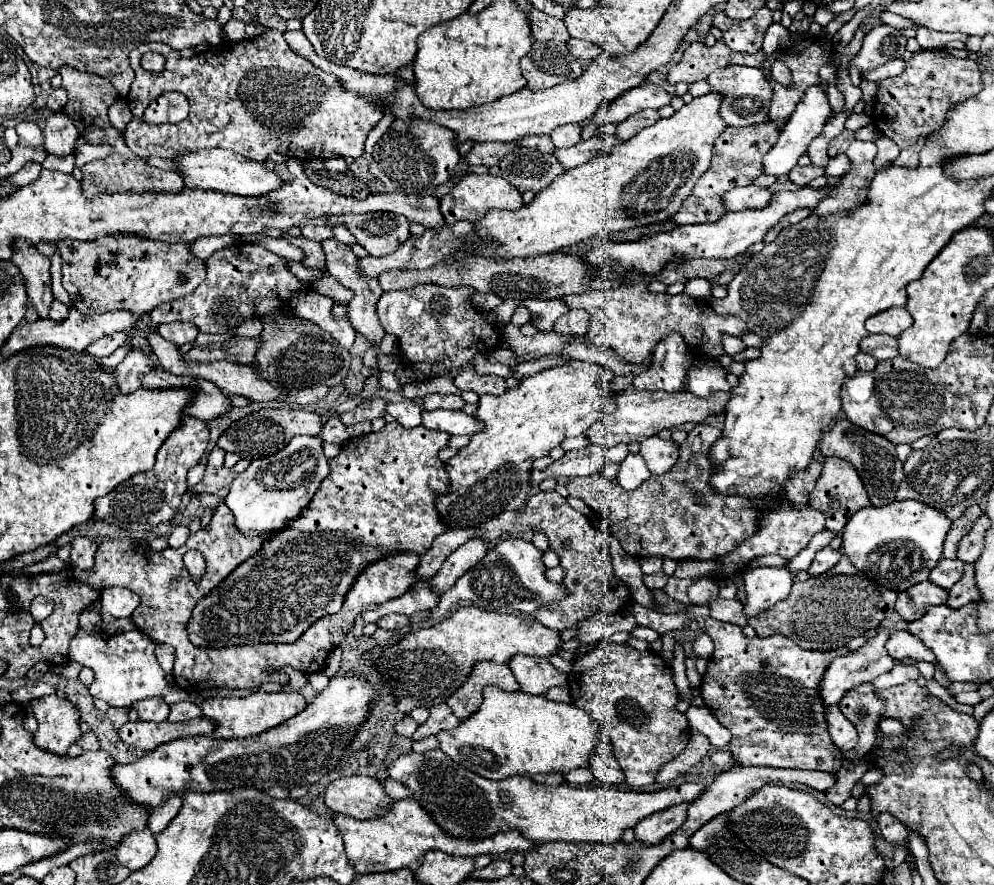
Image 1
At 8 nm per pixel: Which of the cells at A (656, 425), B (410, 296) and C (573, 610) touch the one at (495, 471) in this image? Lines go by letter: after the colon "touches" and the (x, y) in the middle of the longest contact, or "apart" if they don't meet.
A: touches (605, 414)
B: touches (494, 394)
C: touches (490, 519)

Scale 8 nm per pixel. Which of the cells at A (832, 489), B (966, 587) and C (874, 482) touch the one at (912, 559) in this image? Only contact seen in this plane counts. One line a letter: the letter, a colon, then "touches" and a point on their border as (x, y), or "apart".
A: touches (851, 516)
B: apart
C: touches (883, 504)

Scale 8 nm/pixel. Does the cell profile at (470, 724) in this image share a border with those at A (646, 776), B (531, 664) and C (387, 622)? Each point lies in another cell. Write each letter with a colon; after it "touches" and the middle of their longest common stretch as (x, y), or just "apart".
A: touches (584, 711)
B: touches (530, 693)
C: apart

